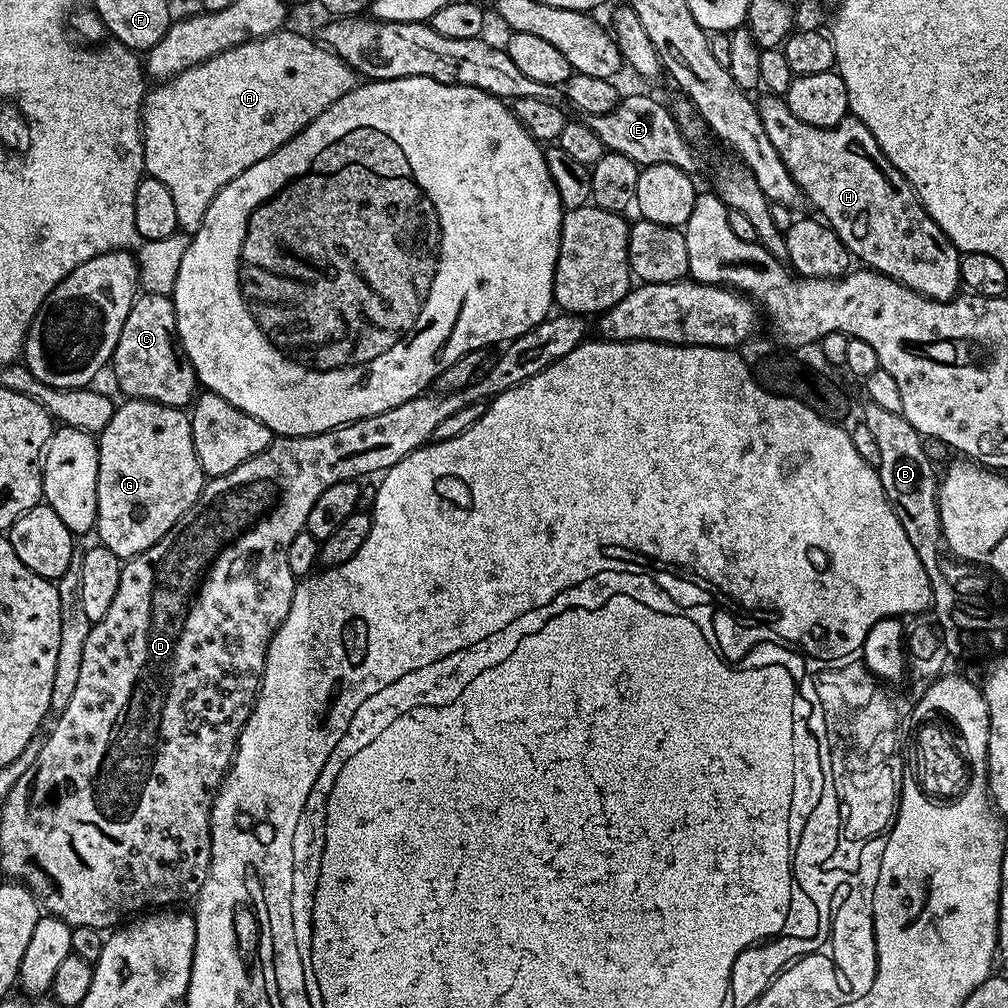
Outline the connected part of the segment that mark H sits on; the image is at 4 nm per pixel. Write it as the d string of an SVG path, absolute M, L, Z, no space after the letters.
M771 94L761 95L758 100L760 118L774 150L778 150L778 158L786 162L786 170L790 170L790 178L798 182L805 201L817 208L824 223L828 224L842 238L853 257L861 260L873 272L905 284L910 290L921 292L931 300L951 300L961 291L960 258L961 252L954 242L942 234L938 222L926 214L916 196L916 189L910 186L907 178L895 168L882 154L878 142L874 142L874 134L862 126L862 122L849 118L838 122L833 128L810 126L794 114L790 114L787 99Z

